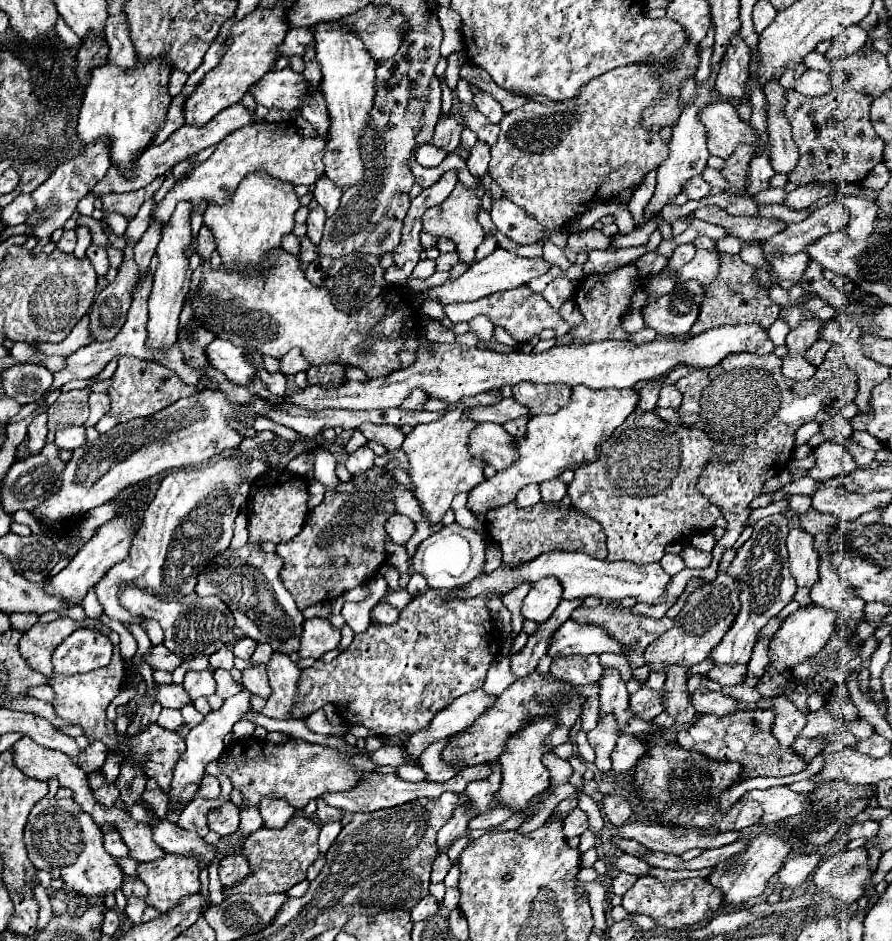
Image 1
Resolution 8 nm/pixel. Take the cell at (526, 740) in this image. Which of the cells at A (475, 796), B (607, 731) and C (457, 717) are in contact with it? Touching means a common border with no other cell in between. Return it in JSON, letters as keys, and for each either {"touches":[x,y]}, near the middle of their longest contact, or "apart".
{"A":{"touches":[499,784]},"B":"apart","C":"apart"}

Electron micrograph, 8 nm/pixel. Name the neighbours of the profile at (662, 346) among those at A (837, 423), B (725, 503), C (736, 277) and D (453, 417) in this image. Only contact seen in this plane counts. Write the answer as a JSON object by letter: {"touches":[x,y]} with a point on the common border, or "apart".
{"A":"apart","B":{"touches":[734,353]},"C":{"touches":[729,324]},"D":{"touches":[474,395]}}

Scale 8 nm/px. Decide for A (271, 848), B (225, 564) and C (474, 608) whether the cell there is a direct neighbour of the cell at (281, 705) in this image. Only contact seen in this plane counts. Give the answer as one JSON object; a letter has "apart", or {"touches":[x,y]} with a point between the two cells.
{"A":"apart","B":{"touches":[281,652]},"C":{"touches":[297,696]}}

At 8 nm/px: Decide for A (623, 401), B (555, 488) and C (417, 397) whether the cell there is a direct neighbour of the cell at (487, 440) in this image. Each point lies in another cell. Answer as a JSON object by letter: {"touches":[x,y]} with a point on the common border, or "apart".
{"A":{"touches":[518,451]},"B":"apart","C":"apart"}

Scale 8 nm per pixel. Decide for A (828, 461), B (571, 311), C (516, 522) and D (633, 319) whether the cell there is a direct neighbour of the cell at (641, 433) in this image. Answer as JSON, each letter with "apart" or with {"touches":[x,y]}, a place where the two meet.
{"A":"apart","B":"apart","C":{"touches":[598,522]},"D":"apart"}

